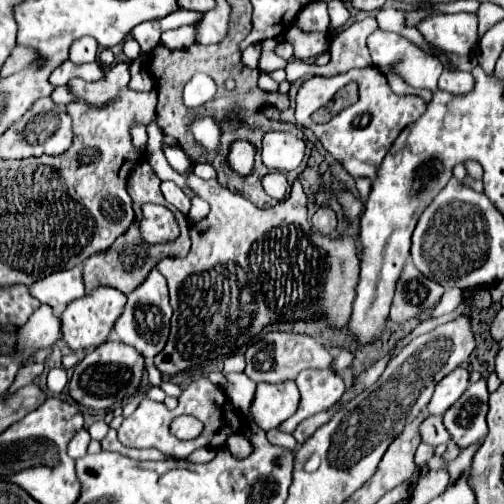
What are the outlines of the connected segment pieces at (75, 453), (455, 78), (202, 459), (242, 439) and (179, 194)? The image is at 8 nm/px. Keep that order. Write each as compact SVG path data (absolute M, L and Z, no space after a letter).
M80 430L74 434L74 438L68 442L68 456L70 458L80 458L86 454L86 446L90 442L90 434L86 430Z
M444 70L440 76L440 82L438 82L440 90L450 92L450 94L458 94L458 96L472 92L472 86L474 86L474 76L470 72Z
M200 448L194 451L187 458L184 458L184 460L186 460L186 462L189 461L192 463L207 463L211 461L215 455L216 450L213 448Z
M236 434L234 438L228 440L228 450L232 452L234 458L248 458L248 454L254 452L254 446L244 434Z
M162 182L162 194L164 198L174 204L180 212L188 212L191 207L191 199L182 192L182 188L178 188L174 182Z

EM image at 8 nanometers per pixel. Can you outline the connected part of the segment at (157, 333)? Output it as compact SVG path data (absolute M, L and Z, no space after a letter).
M154 268L148 278L128 294L128 302L124 306L124 312L114 324L114 334L118 336L120 342L134 346L146 360L154 358L166 344L168 340L168 330L170 330L170 318L172 318L172 308L168 304L168 286L166 278Z

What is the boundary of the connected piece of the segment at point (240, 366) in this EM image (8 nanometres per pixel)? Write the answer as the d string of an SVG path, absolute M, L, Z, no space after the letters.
M236 354L228 356L228 358L224 360L224 370L226 370L226 372L242 372L242 370L244 370L244 360L242 360L242 356L236 356Z

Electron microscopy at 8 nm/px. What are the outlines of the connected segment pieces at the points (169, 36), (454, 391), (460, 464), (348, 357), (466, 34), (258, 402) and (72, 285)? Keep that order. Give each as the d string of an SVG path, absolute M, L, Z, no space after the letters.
M180 26L174 30L162 32L162 44L174 50L184 50L196 44L196 38L198 38L198 30L194 26Z
M456 368L446 378L442 378L436 384L436 390L432 394L432 400L428 404L430 416L444 416L444 412L462 396L462 392L468 388L468 370Z
M478 444L476 446L470 446L470 448L464 448L462 454L448 466L448 472L450 472L450 484L454 484L462 474L468 472L470 464L472 464L472 456L474 452L478 450Z
M340 350L340 352L336 354L336 358L334 358L334 370L340 372L340 370L348 368L348 366L352 364L352 360L354 360L354 354L352 354L350 350Z
M470 12L432 14L428 20L418 24L418 30L432 46L460 56L474 54L478 46L476 28L478 18Z
M292 380L280 384L260 382L250 406L250 418L264 430L278 428L280 422L290 418L298 408L298 388Z
M80 266L70 268L70 270L52 272L40 278L38 282L34 282L32 286L28 286L28 290L42 304L52 306L56 312L62 312L64 306L68 306L72 300L84 296Z

